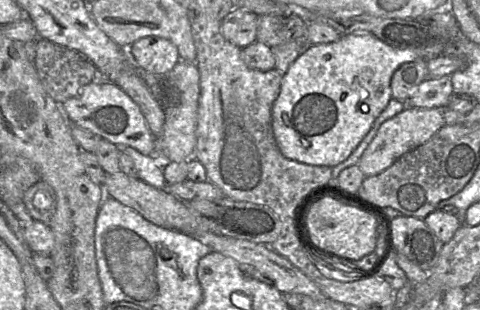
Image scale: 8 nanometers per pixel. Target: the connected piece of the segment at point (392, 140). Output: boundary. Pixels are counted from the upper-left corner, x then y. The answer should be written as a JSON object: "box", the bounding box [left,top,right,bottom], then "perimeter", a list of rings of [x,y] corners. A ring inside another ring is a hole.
{"box":[357,108,445,177],"perimeter":[[[406,108],[392,118],[386,120],[378,129],[357,165],[365,177],[381,173],[406,152],[427,142],[445,125],[443,110],[438,108]]]}

